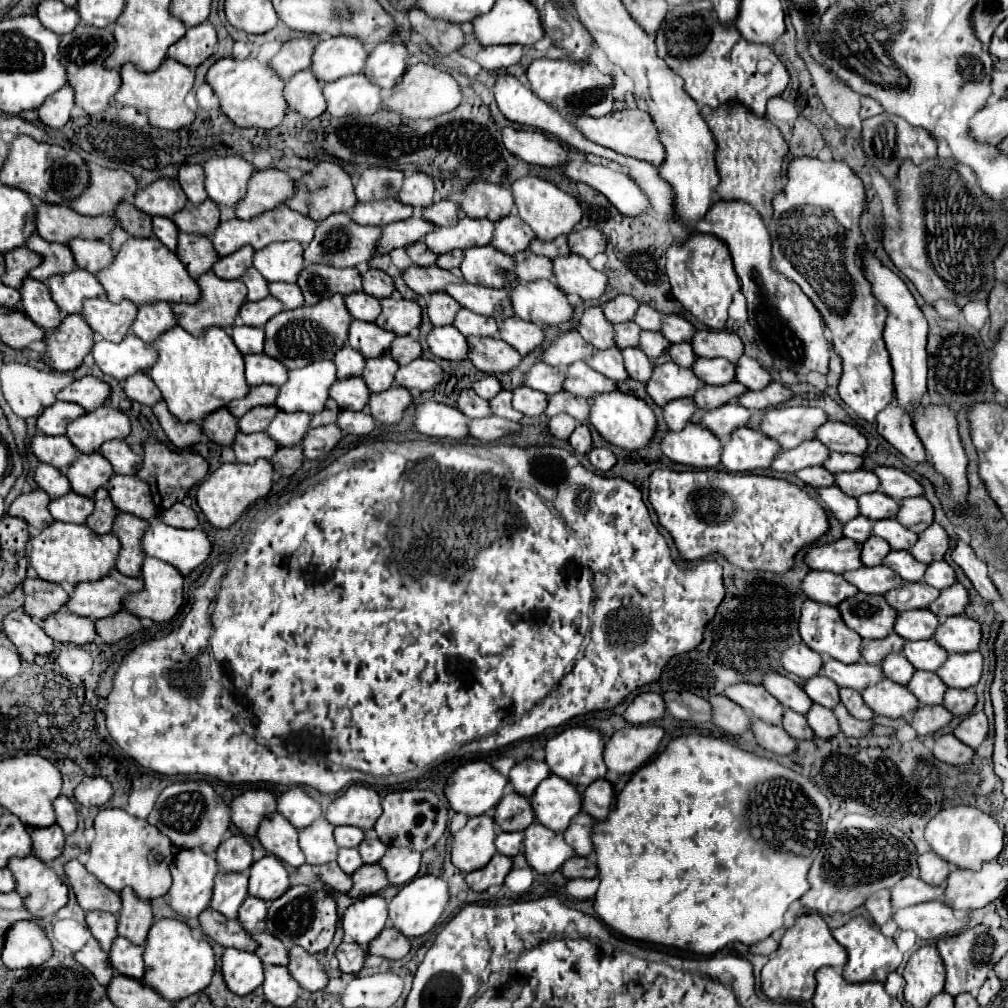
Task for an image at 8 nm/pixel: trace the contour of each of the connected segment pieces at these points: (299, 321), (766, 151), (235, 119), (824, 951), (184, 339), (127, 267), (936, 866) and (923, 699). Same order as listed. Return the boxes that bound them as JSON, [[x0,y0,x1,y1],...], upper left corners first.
[[265,294,353,370],[701,102,787,220],[207,58,287,128],[761,914,847,1002],[147,326,247,422],[97,238,201,306],[917,852,949,886],[907,672,947,704]]

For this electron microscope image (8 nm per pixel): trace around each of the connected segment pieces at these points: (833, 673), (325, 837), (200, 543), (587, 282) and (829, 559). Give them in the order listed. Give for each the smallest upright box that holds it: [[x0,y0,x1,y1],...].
[[823,656,885,690],[299,818,339,866],[141,518,211,576],[553,254,607,300],[805,538,863,574]]

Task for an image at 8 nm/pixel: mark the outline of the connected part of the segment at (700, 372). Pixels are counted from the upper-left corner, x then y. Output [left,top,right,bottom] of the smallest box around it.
[691,358,735,384]

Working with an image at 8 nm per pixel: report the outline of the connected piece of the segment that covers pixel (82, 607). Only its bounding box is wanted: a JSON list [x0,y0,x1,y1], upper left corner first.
[67,572,143,620]

